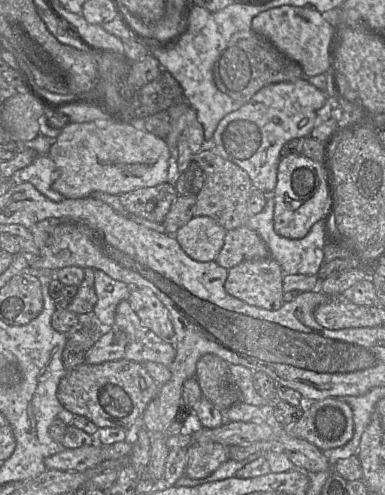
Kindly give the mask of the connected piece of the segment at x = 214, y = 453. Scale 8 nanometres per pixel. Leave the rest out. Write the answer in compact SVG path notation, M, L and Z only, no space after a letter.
M214 441L192 442L187 447L185 476L202 479L229 460L229 448Z

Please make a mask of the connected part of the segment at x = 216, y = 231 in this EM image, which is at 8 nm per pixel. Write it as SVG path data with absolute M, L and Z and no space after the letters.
M194 216L174 237L184 252L198 262L215 261L227 231L208 216Z

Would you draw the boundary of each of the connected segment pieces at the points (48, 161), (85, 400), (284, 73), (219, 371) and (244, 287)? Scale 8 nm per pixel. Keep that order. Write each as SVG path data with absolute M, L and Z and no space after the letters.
M48 154L38 155L30 165L18 171L15 178L18 182L32 184L41 194L54 202L65 199L52 188L57 179L57 167Z
M123 358L95 365L83 363L66 371L56 394L62 407L73 415L88 418L98 428L123 428L133 436L141 427L141 417L159 388L142 364Z
M253 30L236 32L230 38L214 63L213 77L221 92L240 102L248 102L253 95L269 84L307 78L296 61L287 57L271 41Z
M208 353L198 360L196 366L195 378L203 396L222 412L241 401L241 392L229 365L217 355Z
M271 257L246 260L228 270L225 291L243 302L278 310L283 299L283 269Z

